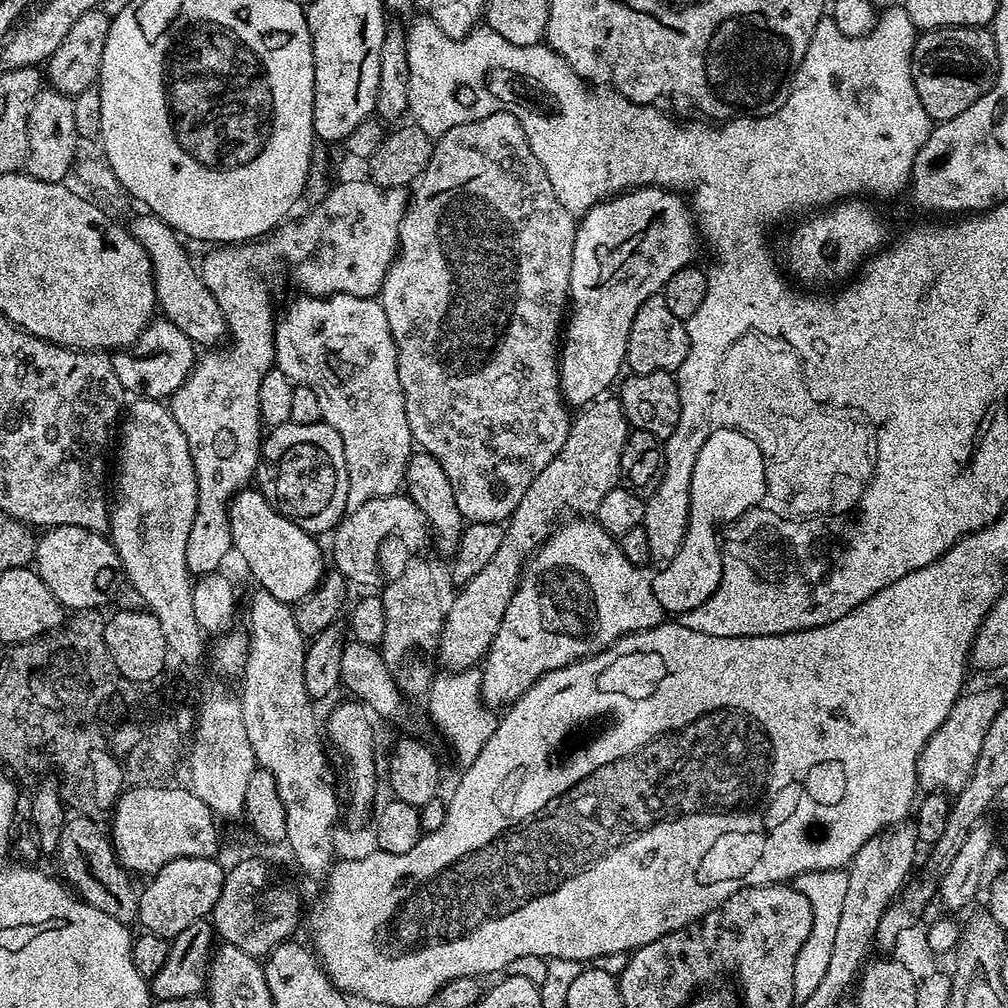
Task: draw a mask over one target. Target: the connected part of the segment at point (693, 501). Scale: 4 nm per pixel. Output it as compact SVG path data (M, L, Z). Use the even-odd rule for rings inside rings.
M736 428L714 430L714 434L702 442L698 458L694 458L694 474L690 474L688 526L684 529L682 546L678 554L661 567L664 569L655 573L652 581L654 596L665 613L683 614L712 599L724 577L722 540L716 537L716 531L723 524L735 524L751 508L759 508L764 503L764 472L760 472L760 452L756 452L756 443Z

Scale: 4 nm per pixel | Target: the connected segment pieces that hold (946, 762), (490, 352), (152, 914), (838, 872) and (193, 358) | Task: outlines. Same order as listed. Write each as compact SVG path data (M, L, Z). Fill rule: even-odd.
M996 688L970 692L961 695L946 722L926 742L920 755L920 768L916 772L921 789L955 794L961 792L972 777L972 771L978 762L978 754L982 750L982 738L986 738L986 730L990 730L990 722L994 722L998 710L1006 702L1006 696Z
M509 112L486 114L486 118L446 130L446 134L433 143L430 162L411 189L408 209L404 211L400 223L396 256L382 282L378 299L386 314L386 322L390 322L390 334L396 343L398 382L402 386L406 422L410 426L415 447L430 453L438 466L446 470L446 478L450 478L450 486L454 486L454 502L458 502L458 510L464 515L465 521L495 524L507 521L518 502L522 502L522 494L530 490L530 482L534 482L534 478L538 478L538 474L550 466L558 450L562 450L562 442L566 442L568 437L570 408L560 393L558 349L562 343L566 309L570 304L570 262L574 258L577 223L577 217L568 212L562 202L558 202L558 194L554 194L554 186L550 186L550 178L546 178L542 162L534 158L534 150L530 150L530 142L526 142L518 118ZM436 256L453 256L452 264L460 271L461 278L472 280L472 288L456 288L449 294L441 312L440 304L436 301Z
M174 858L174 862L166 862L166 866L153 874L145 883L148 885L139 893L139 927L143 931L171 938L182 934L186 926L211 917L218 894L222 894L226 871L225 865L220 865L218 861L216 858Z
M843 869L803 872L794 881L794 887L809 899L811 909L814 910L814 926L809 938L802 944L794 964L794 994L797 1003L803 1004L806 998L814 994L830 966L831 948L834 946L835 931L838 930L848 886L848 874Z
M154 318L142 330L142 334L127 348L111 353L114 374L129 397L142 400L167 401L182 386L198 359L197 345L193 344L174 322Z

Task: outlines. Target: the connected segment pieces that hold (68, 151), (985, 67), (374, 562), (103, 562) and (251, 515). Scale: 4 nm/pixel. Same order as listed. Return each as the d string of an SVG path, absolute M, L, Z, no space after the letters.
M51 86L41 87L34 98L34 106L30 106L30 146L26 161L27 175L38 178L42 182L63 184L69 178L77 163L76 144L81 143L80 135L74 126L74 102L65 92Z
M987 27L934 28L916 37L912 51L912 81L922 98L922 106L933 122L958 118L962 110L974 106L996 81L998 50Z
M397 494L394 496L383 496L382 498L370 498L370 502L362 502L362 506L351 509L345 515L344 519L336 525L331 533L332 539L332 556L330 552L330 560L334 563L335 571L342 573L353 585L356 584L372 584L381 579L382 571L380 569L380 549L383 543L389 539L397 539L402 542L402 546L406 546L409 552L416 554L421 550L419 548L429 547L430 529L428 520L422 514L422 510L418 510L418 506L413 502L411 496L407 494Z
M58 526L47 529L36 542L34 571L42 578L42 582L46 582L46 586L50 586L50 594L58 598L61 608L65 610L100 610L100 607L111 598L116 583L122 580L120 559L111 539L82 526Z
M249 486L232 497L232 503L228 505L228 521L235 555L244 559L249 574L260 583L257 585L263 591L292 606L318 586L326 571L326 556L316 545L317 537L294 526L294 522L273 510L268 499L255 487Z

